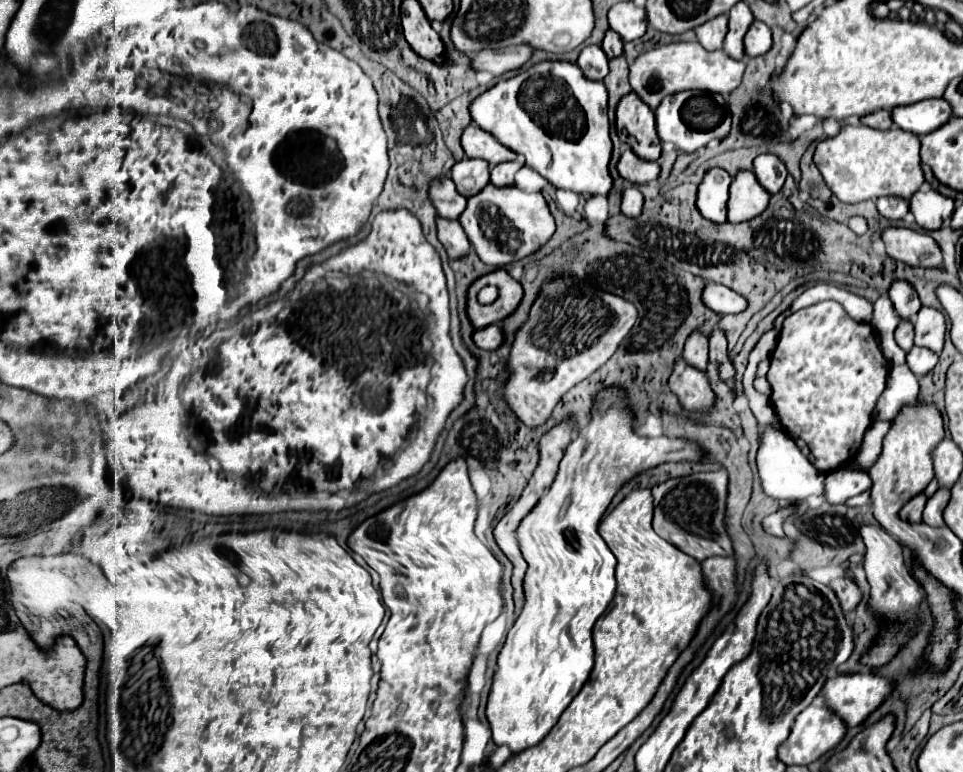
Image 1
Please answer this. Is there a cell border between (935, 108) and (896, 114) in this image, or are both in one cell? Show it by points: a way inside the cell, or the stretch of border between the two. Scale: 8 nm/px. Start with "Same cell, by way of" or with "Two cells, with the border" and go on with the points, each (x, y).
Same cell, by way of (917, 116)

